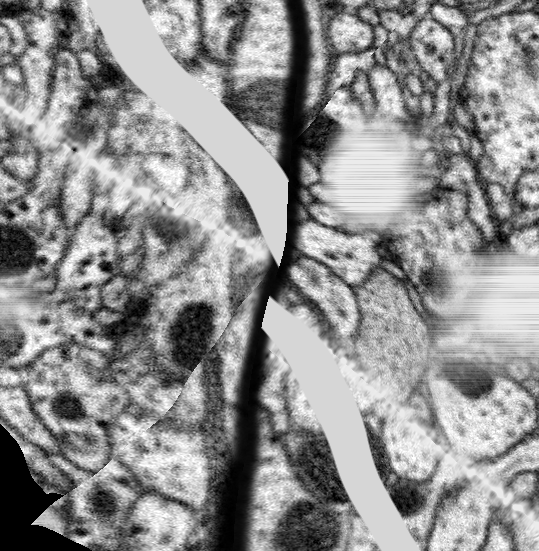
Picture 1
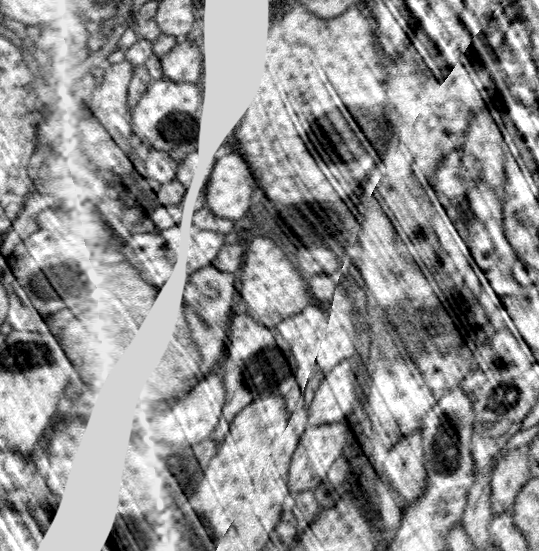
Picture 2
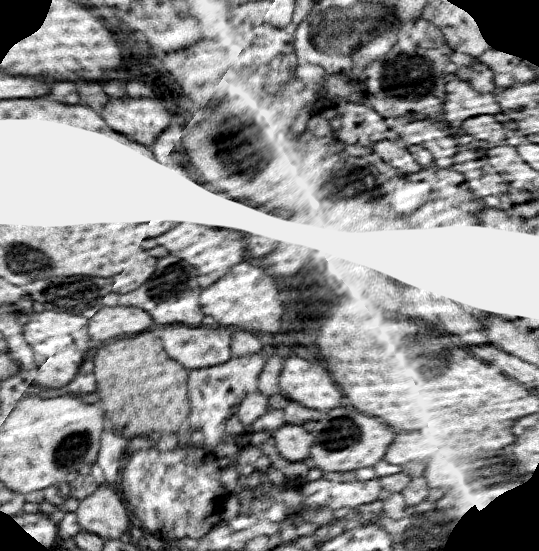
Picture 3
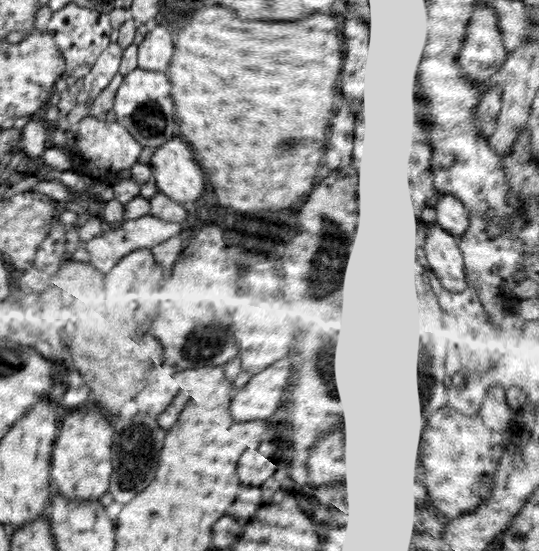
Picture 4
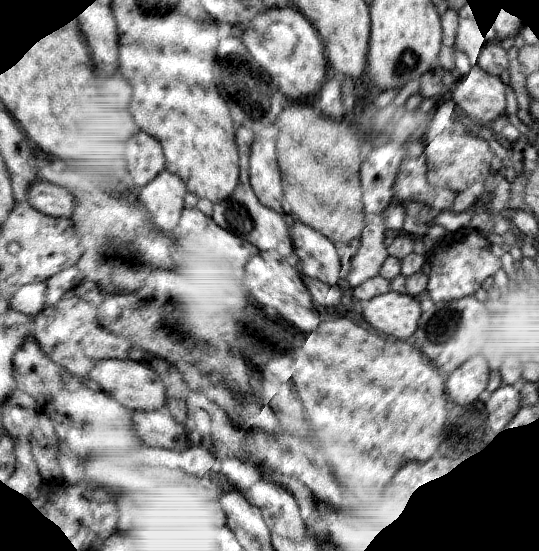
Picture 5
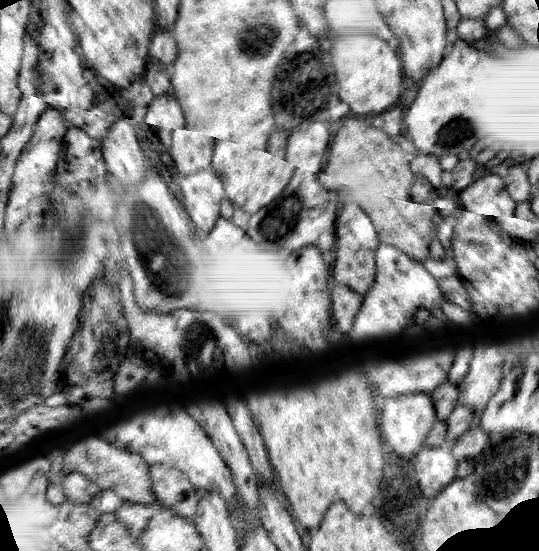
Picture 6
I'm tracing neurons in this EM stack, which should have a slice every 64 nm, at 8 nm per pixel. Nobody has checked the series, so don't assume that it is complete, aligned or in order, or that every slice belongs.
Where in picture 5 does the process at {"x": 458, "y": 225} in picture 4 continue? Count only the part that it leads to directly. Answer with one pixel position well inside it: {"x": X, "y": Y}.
{"x": 156, "y": 428}

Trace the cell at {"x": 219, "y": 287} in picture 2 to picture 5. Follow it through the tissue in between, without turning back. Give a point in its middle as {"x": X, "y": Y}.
{"x": 315, "y": 253}

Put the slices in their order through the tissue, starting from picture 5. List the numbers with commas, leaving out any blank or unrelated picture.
5, 4, 6, 3, 1, 2

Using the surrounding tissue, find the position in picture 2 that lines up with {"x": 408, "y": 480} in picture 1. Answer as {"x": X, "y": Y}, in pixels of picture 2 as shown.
{"x": 129, "y": 518}

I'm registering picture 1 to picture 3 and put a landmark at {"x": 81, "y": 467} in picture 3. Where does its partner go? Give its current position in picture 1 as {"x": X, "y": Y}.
{"x": 480, "y": 364}

